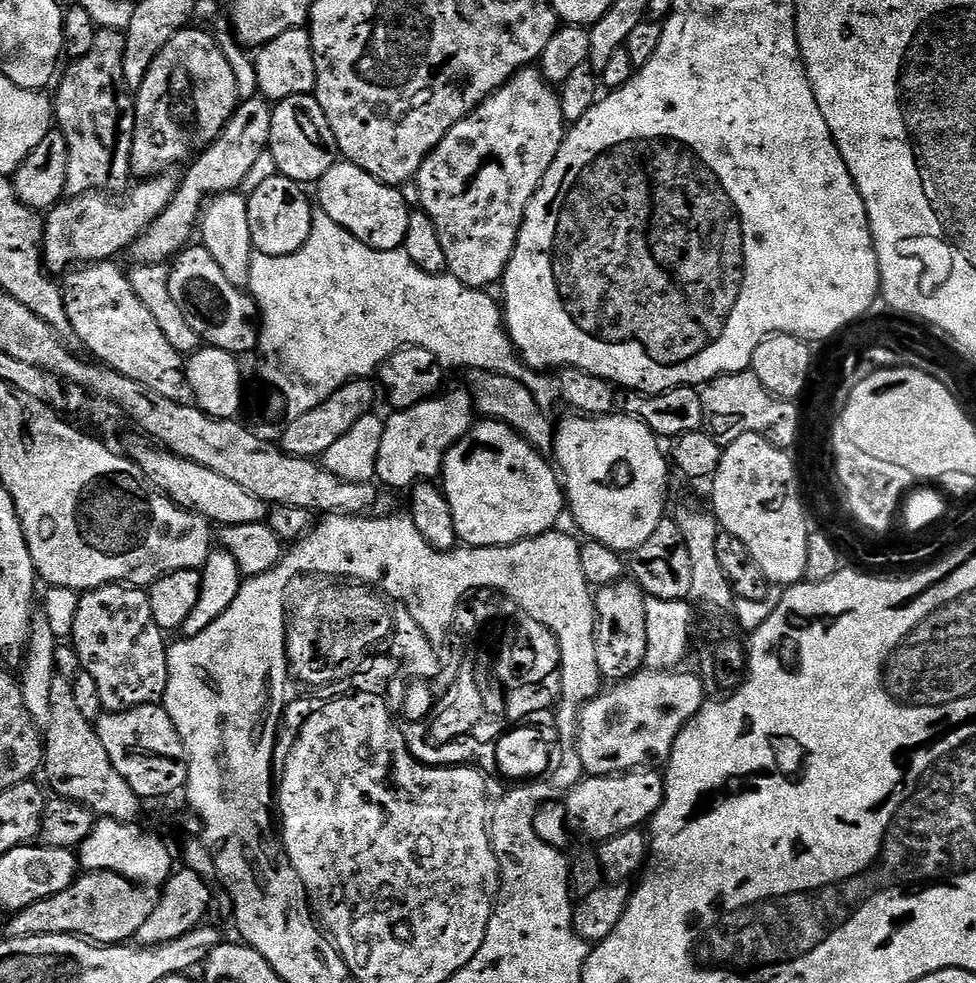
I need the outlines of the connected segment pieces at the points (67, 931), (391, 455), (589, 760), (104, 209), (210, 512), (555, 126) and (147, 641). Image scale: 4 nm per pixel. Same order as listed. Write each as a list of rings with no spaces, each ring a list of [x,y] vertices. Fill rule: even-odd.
[[[84,872],[77,875],[76,881],[66,890],[46,898],[42,902],[34,902],[22,911],[15,913],[8,924],[7,935],[14,936],[78,936],[91,940],[101,946],[120,946],[131,941],[142,930],[146,918],[156,909],[157,901],[147,887],[138,885],[125,876],[113,872]]]
[[[460,388],[393,411],[392,417],[384,420],[382,447],[378,449],[376,467],[376,480],[381,485],[411,490],[420,481],[435,481],[443,473],[446,454],[472,429],[474,423],[472,393]]]
[[[641,670],[623,682],[605,687],[598,696],[581,708],[576,746],[578,754],[581,755],[581,766],[589,777],[619,776],[621,773],[667,765],[678,734],[687,726],[689,720],[693,720],[700,713],[706,703],[703,682],[682,671]]]
[[[161,174],[133,183],[123,194],[105,194],[97,190],[61,200],[43,217],[45,269],[52,274],[64,274],[77,266],[108,262],[119,252],[127,253],[154,218],[170,206],[177,187],[177,177]]]
[[[148,442],[143,443],[130,445],[126,449],[127,455],[135,460],[142,470],[144,479],[156,491],[163,492],[173,504],[187,508],[190,512],[200,513],[216,526],[258,524],[267,517],[269,505],[254,494],[242,490],[238,482],[230,482],[230,478],[222,478],[222,474],[214,474],[214,470],[206,466],[198,466],[189,460],[183,460],[173,452],[161,450]]]
[[[529,66],[515,72],[493,96],[486,97],[469,116],[462,118],[462,122],[455,124],[450,130],[450,134],[446,134],[446,138],[442,138],[442,142],[438,142],[436,149],[428,155],[426,162],[422,162],[422,166],[418,170],[414,181],[414,187],[420,191],[419,207],[430,218],[430,222],[434,222],[434,230],[438,230],[438,242],[442,242],[442,250],[446,253],[448,272],[454,278],[458,278],[458,282],[462,282],[471,288],[488,290],[491,289],[491,284],[499,285],[503,281],[504,271],[514,254],[514,246],[518,242],[518,234],[520,233],[520,227],[524,221],[530,198],[534,198],[534,194],[538,190],[546,170],[550,170],[550,166],[562,146],[565,135],[566,121],[562,118],[562,106],[560,105],[557,89],[544,79],[544,75],[540,73],[539,67]]]
[[[107,584],[83,593],[78,602],[78,614],[74,614],[74,630],[70,637],[70,644],[80,659],[82,672],[94,678],[94,682],[97,683],[98,695],[101,698],[104,712],[125,712],[131,708],[146,706],[147,704],[160,704],[163,701],[166,682],[168,681],[168,644],[166,643],[166,633],[154,622],[154,613],[150,611],[150,598],[145,589],[134,588],[126,584]]]

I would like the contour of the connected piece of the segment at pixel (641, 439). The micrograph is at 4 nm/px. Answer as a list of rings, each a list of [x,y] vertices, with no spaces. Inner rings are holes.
[[[569,415],[569,420],[559,421],[554,432],[554,457],[562,473],[562,487],[566,493],[566,504],[570,516],[589,540],[602,542],[610,550],[630,554],[658,530],[658,522],[665,519],[664,499],[668,496],[668,468],[670,460],[655,432],[642,422],[629,416]]]

